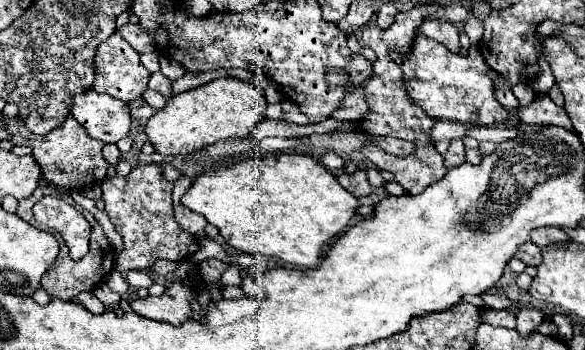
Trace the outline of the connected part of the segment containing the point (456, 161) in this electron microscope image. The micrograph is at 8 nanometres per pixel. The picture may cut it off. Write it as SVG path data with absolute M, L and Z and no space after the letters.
M459 139L451 141L451 147L443 157L445 157L445 167L447 169L459 167L461 163L465 163L465 145L463 145L463 141L459 141Z

